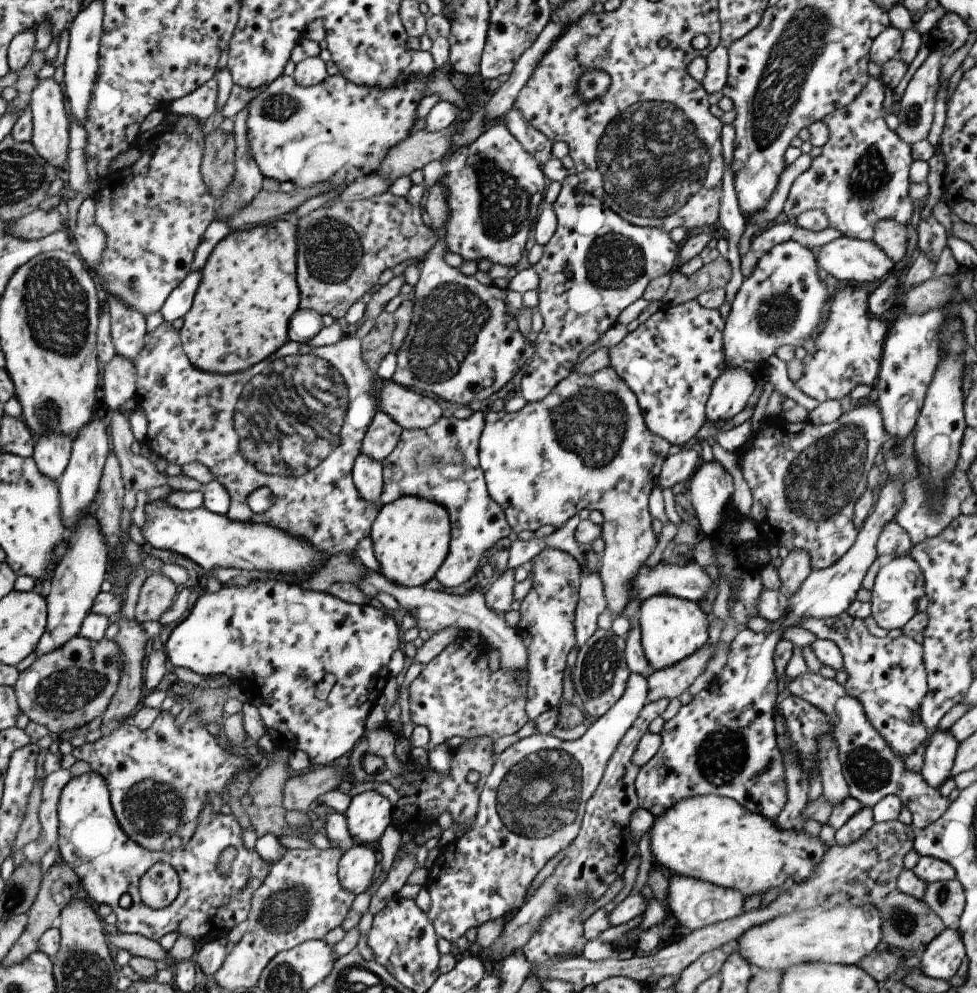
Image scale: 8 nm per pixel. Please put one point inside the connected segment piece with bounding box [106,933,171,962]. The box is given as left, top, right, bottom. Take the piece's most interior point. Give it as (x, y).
(138, 945)

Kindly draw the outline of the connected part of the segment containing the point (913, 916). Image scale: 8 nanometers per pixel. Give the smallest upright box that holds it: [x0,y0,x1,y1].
[875,889,945,954]

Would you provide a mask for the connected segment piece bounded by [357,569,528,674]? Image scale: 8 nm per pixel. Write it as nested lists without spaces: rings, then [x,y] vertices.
[[[368,569],[364,572],[364,578],[360,580],[360,584],[357,587],[368,598],[376,598],[380,592],[386,592],[386,594],[394,596],[398,604],[410,616],[416,618],[417,628],[424,628],[430,634],[440,632],[444,628],[458,628],[462,633],[478,632],[481,636],[481,641],[485,645],[500,652],[499,668],[502,668],[502,670],[520,674],[527,666],[528,652],[526,652],[526,646],[524,646],[522,638],[518,636],[518,632],[514,628],[510,628],[506,624],[504,616],[494,614],[493,610],[487,607],[485,595],[481,591],[473,591],[469,595],[450,595],[443,591],[426,590],[422,586],[404,588],[400,584],[394,584],[394,582],[386,580],[379,572]]]

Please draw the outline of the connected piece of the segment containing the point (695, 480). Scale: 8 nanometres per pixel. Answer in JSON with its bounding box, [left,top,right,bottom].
[685,460,732,535]

